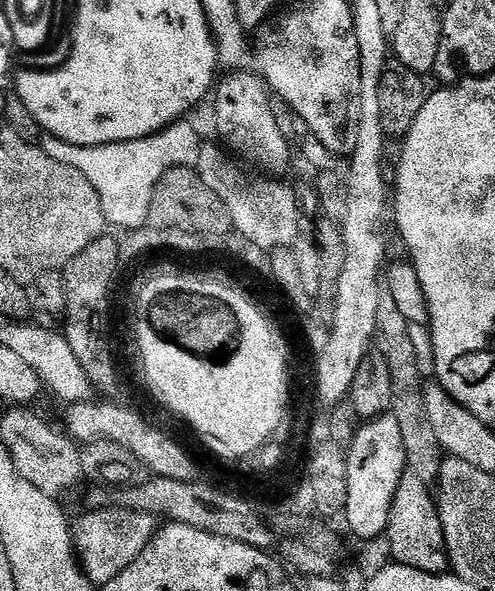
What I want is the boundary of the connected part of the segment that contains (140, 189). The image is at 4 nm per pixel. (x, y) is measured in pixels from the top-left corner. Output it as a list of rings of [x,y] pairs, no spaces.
[[[188,118],[175,120],[161,132],[146,138],[89,148],[67,144],[57,136],[45,135],[42,147],[50,158],[54,158],[54,162],[74,166],[78,174],[86,174],[86,182],[94,186],[98,202],[102,204],[102,214],[111,227],[113,224],[116,228],[133,230],[143,228],[148,223],[150,198],[154,194],[154,186],[158,186],[158,178],[162,178],[162,174],[171,168],[190,168],[198,162],[202,139],[190,121]]]

